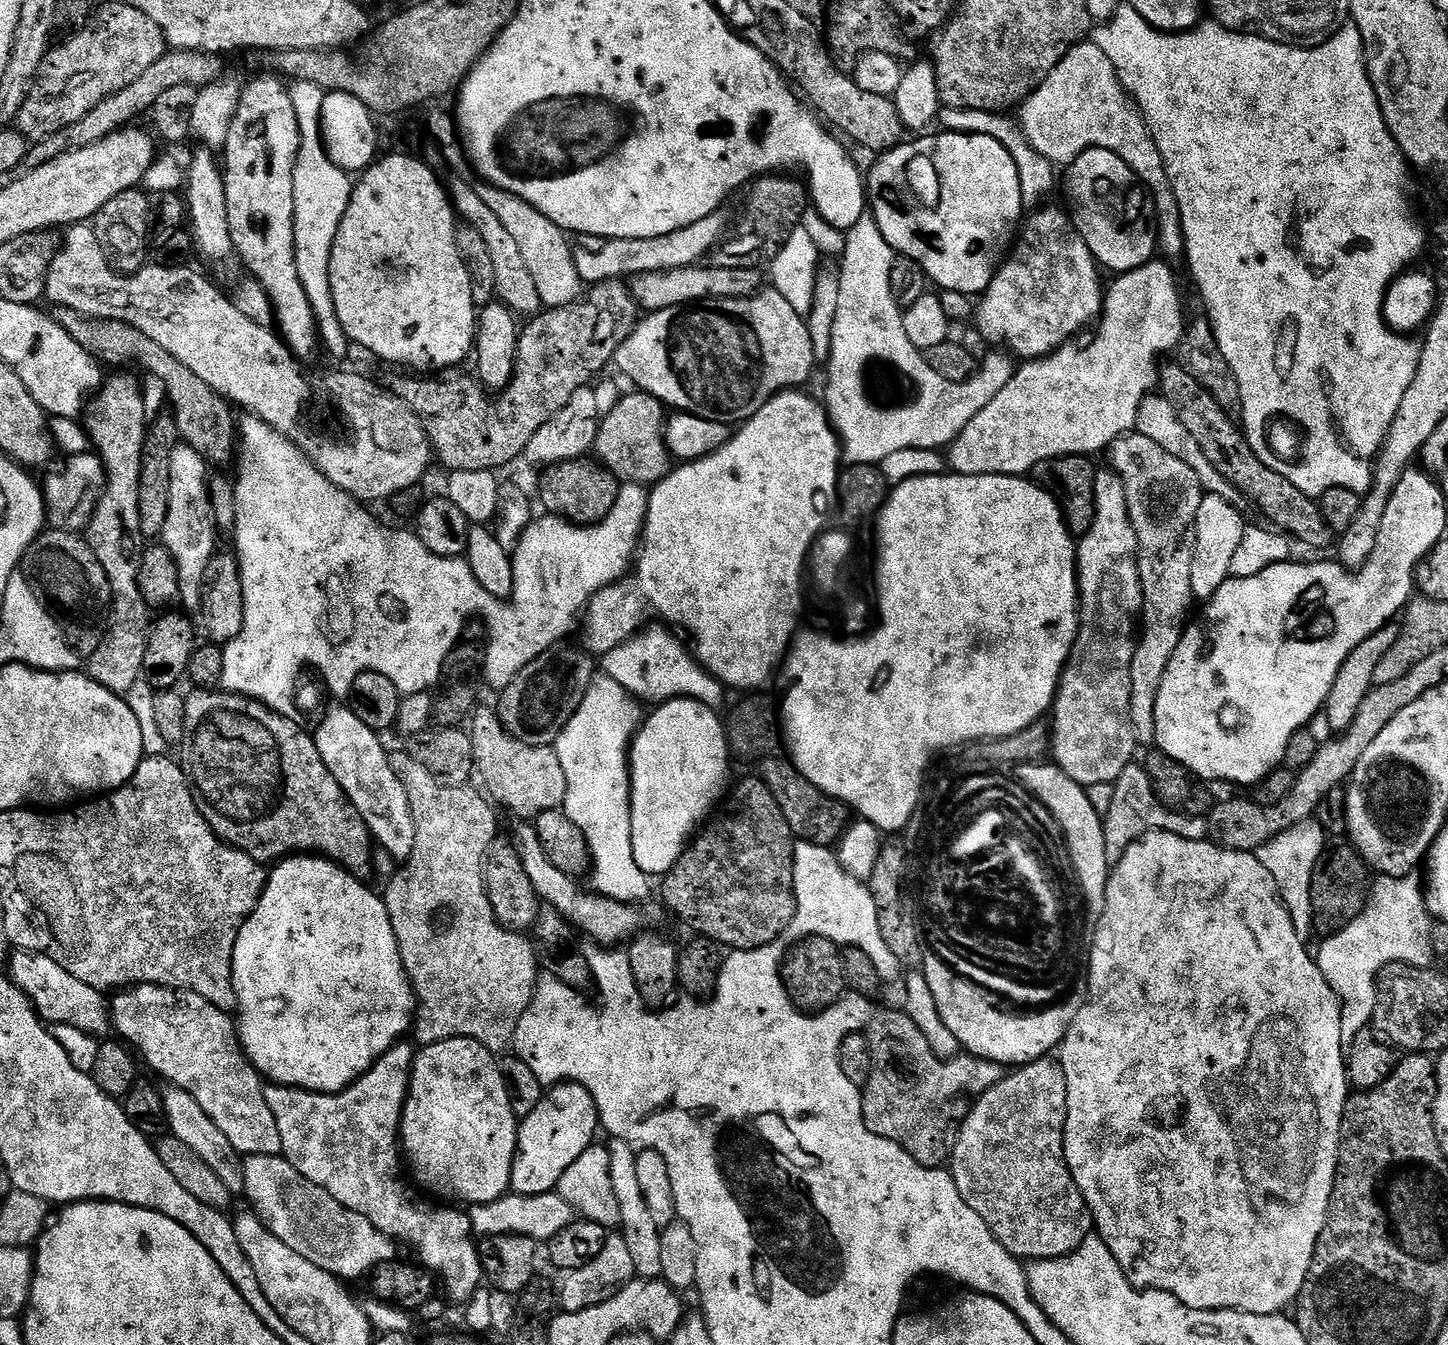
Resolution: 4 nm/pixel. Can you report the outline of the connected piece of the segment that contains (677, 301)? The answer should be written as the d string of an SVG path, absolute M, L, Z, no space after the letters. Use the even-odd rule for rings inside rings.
M701 262L682 266L674 270L647 272L631 277L630 287L637 309L645 313L670 310L683 304L698 304L709 300L745 300L761 291L760 268L739 268L738 266L714 266Z

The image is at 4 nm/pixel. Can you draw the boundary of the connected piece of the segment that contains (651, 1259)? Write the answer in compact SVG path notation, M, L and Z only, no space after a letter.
M609 1139L606 1144L610 1158L610 1182L614 1185L614 1198L618 1198L620 1211L619 1231L622 1233L630 1258L634 1261L636 1276L645 1280L655 1280L662 1270L662 1246L660 1234L662 1229L650 1218L650 1210L646 1210L646 1198L642 1198L642 1190L638 1186L636 1171L637 1149L626 1142Z

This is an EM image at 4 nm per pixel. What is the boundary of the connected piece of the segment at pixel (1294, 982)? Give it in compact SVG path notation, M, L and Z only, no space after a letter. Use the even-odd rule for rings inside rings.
M1147 832L1138 838L1122 854L1118 863L1111 865L1108 874L1108 885L1104 895L1104 909L1092 938L1092 953L1088 963L1088 996L1084 999L1082 1010L1074 1018L1070 1030L1064 1035L1064 1041L1058 1049L1058 1063L1066 1074L1066 1130L1064 1131L1064 1157L1070 1174L1083 1194L1084 1201L1092 1211L1092 1222L1095 1231L1104 1239L1110 1254L1122 1267L1126 1278L1133 1286L1141 1290L1169 1292L1174 1294L1186 1306L1194 1310L1222 1310L1234 1308L1250 1314L1274 1315L1283 1313L1284 1307L1291 1305L1299 1296L1310 1270L1310 1262L1316 1253L1316 1243L1328 1221L1328 1207L1332 1201L1332 1191L1336 1181L1336 1165L1340 1162L1340 1138L1344 1126L1344 1107L1348 1105L1350 1085L1346 1067L1346 1041L1342 1038L1342 1010L1336 991L1326 982L1319 963L1308 953L1309 945L1298 938L1294 922L1280 897L1270 870L1251 852L1239 852L1225 848L1208 840L1187 840L1173 832Z

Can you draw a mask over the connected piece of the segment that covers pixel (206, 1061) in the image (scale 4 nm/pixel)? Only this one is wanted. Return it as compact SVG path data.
M156 984L129 986L113 996L116 997L110 1000L110 1024L113 1029L120 1031L119 1039L131 1045L143 1063L145 1060L158 1075L165 1076L169 1085L186 1090L186 1094L190 1094L190 1098L194 1098L198 1106L210 1114L210 1122L214 1122L214 1126L226 1134L236 1152L244 1156L281 1155L282 1138L278 1134L278 1122L274 1122L270 1106L266 1106L265 1081L248 1063L240 1047L237 1021L233 1017L231 1020L228 1017L231 1015L225 1009L206 1002L206 998L193 992L160 988Z

